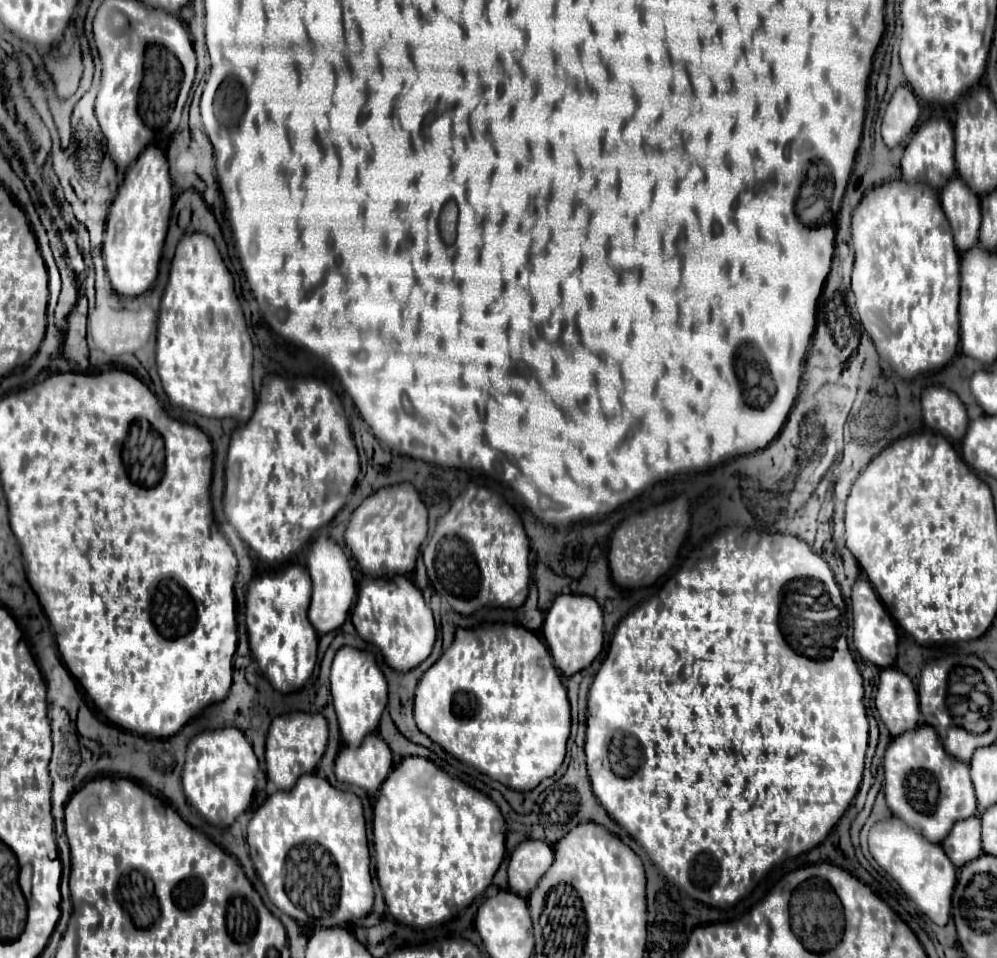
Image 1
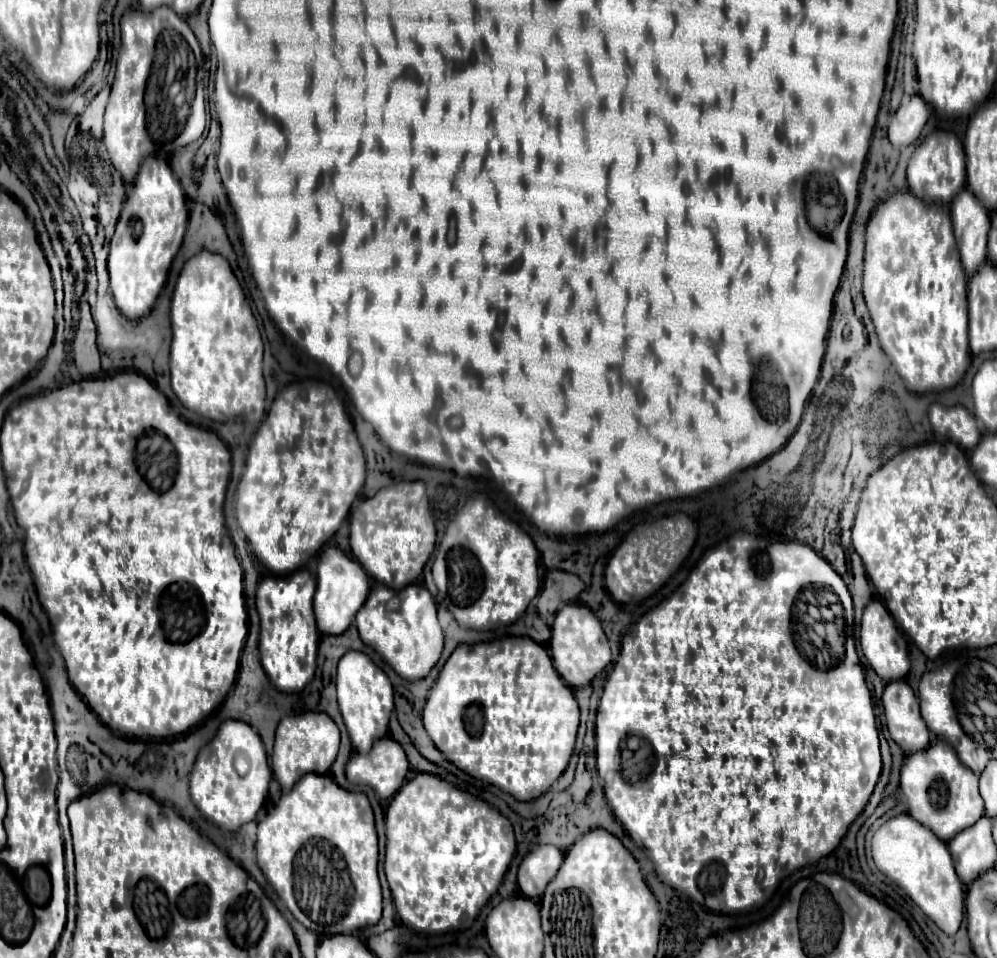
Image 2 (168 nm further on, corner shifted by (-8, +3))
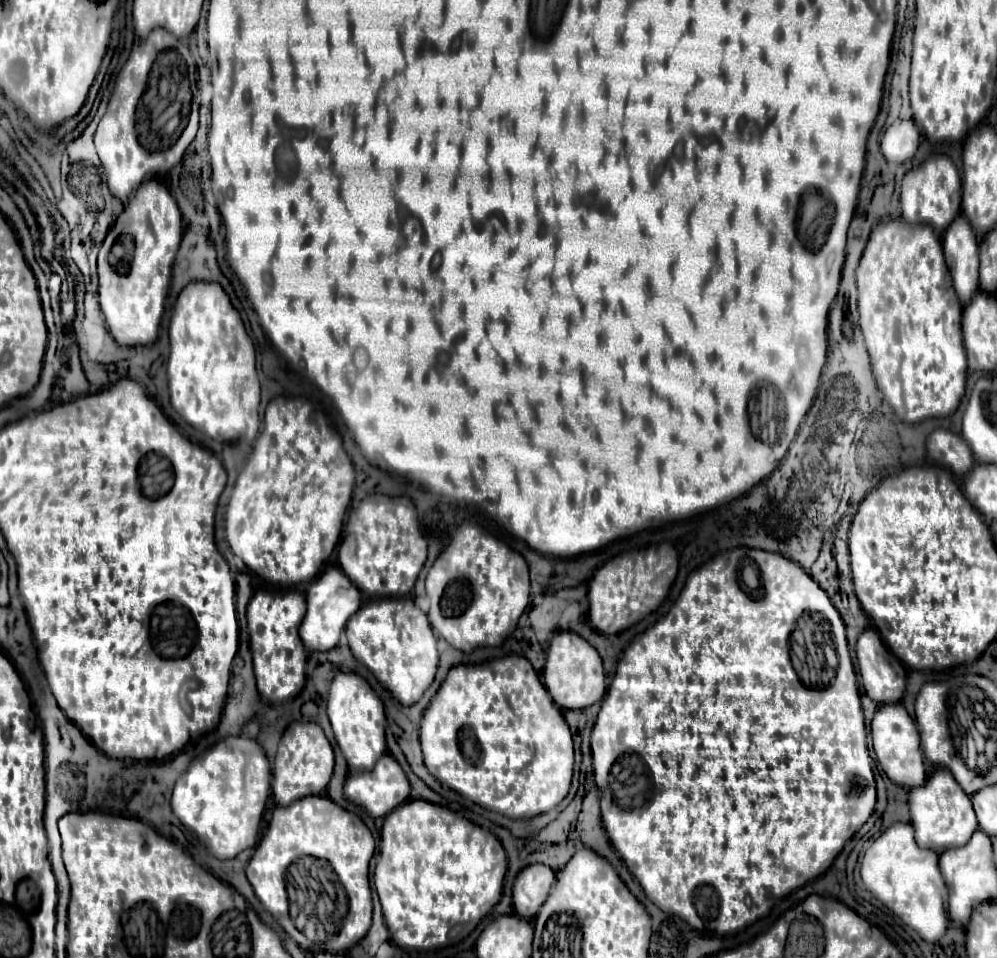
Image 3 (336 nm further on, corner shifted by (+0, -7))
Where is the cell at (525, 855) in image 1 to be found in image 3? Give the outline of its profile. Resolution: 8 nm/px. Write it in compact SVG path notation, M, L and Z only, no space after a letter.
M531 864L523 868L513 884L513 908L515 914L533 920L555 884L555 872L545 864Z

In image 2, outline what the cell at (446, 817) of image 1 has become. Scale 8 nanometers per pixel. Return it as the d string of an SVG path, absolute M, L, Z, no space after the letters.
M419 772L397 790L385 814L385 836L385 876L397 914L405 926L429 934L469 928L479 908L497 892L515 854L515 834L509 818L491 808L485 800L429 772Z

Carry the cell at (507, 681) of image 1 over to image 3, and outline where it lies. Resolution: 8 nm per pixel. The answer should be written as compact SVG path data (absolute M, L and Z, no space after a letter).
M523 656L451 668L421 720L421 750L435 780L507 818L545 814L571 788L571 730Z

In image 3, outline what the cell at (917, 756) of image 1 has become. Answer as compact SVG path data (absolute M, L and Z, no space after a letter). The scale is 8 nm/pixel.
M937 770L929 776L923 788L913 788L909 792L909 808L911 808L911 824L915 828L915 840L921 848L931 848L935 852L943 852L947 848L963 846L977 830L977 818L971 806L971 798L955 784L955 778L947 770Z

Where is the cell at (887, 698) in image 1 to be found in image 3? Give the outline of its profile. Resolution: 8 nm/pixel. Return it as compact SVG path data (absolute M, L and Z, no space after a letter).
M903 704L879 706L871 722L871 738L873 738L873 750L877 754L879 766L893 784L901 788L917 788L925 784L925 764L923 764L923 752L919 746L919 732L915 722L903 708Z

